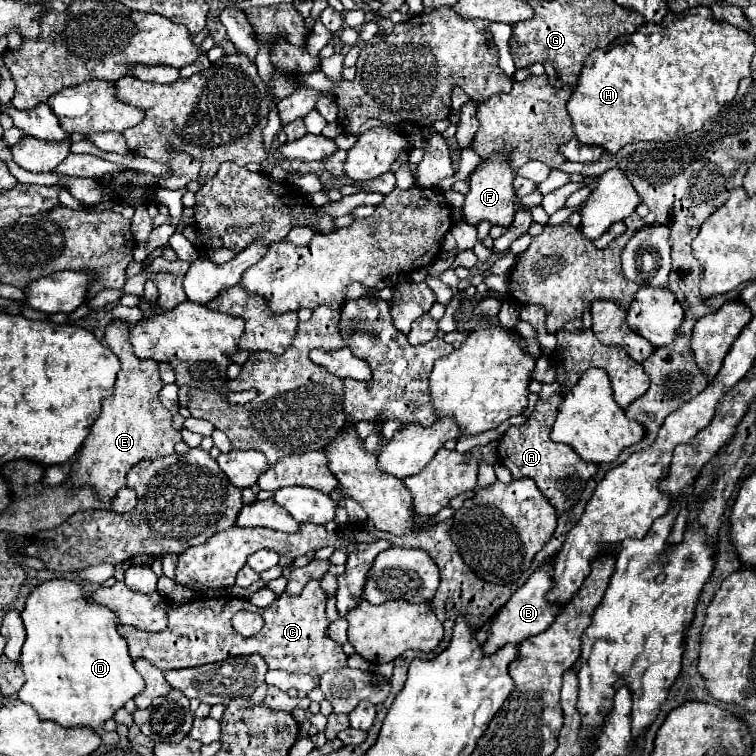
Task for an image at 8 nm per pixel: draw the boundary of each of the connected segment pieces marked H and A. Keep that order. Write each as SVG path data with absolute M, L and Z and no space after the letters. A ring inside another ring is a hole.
M698 6L684 14L669 12L661 24L643 24L635 34L621 36L613 40L609 48L593 50L587 56L579 82L567 102L567 110L573 118L573 130L581 142L601 146L611 154L631 142L667 142L701 130L723 104L733 100L739 82L751 74L753 54L753 36L729 22L715 20L711 8Z
M553 394L547 400L537 400L533 414L529 416L525 426L509 426L505 436L499 440L497 452L499 460L511 470L513 478L531 478L535 480L537 488L543 492L543 496L555 506L557 514L569 512L577 500L581 498L583 490L587 488L587 482L597 474L597 466L583 462L573 448L565 444L555 444L549 438L549 432L553 428L559 407L563 402L561 394Z

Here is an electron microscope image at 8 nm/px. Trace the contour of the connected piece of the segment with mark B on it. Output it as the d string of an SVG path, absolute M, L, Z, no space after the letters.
M545 562L545 566L541 566L541 570L537 570L513 596L511 600L501 608L501 612L491 620L491 626L487 630L487 638L483 644L483 654L491 656L495 654L499 648L507 646L507 644L519 644L529 636L541 634L543 630L547 630L547 626L555 620L555 616L561 612L561 606L557 604L549 604L545 600L547 592L553 588L553 576L551 576L551 562Z

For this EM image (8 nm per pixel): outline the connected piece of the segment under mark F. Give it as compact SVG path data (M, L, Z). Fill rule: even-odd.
M493 154L489 162L481 162L479 168L469 178L469 192L465 194L465 202L463 202L465 222L477 226L479 222L487 220L493 226L509 226L513 222L515 200L517 200L517 196L511 190L513 188L511 182L513 182L513 170L509 162L505 162L505 156Z

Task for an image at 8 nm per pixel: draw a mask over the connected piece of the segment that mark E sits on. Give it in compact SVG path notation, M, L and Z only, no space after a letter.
M123 320L111 322L105 330L105 342L121 362L115 394L105 398L101 416L91 426L89 436L81 446L81 454L71 466L63 486L91 486L101 498L103 510L109 510L117 492L127 486L127 472L143 460L157 460L173 454L175 444L181 442L181 432L173 430L171 414L157 398L159 390L163 388L163 382L159 380L159 364L153 360L139 360L133 354L129 342L129 324Z

